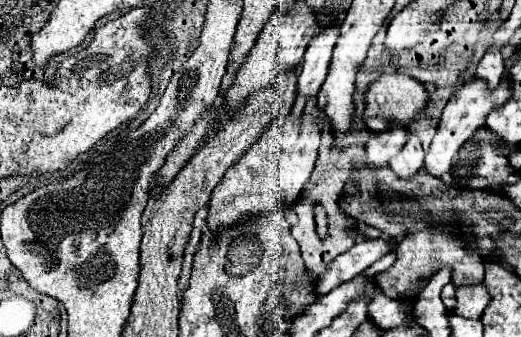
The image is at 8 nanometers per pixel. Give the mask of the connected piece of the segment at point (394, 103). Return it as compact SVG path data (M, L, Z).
M382 75L366 93L366 101L370 129L382 131L384 123L378 123L378 119L384 121L392 117L392 121L400 121L400 125L416 121L428 105L428 89L410 75Z

